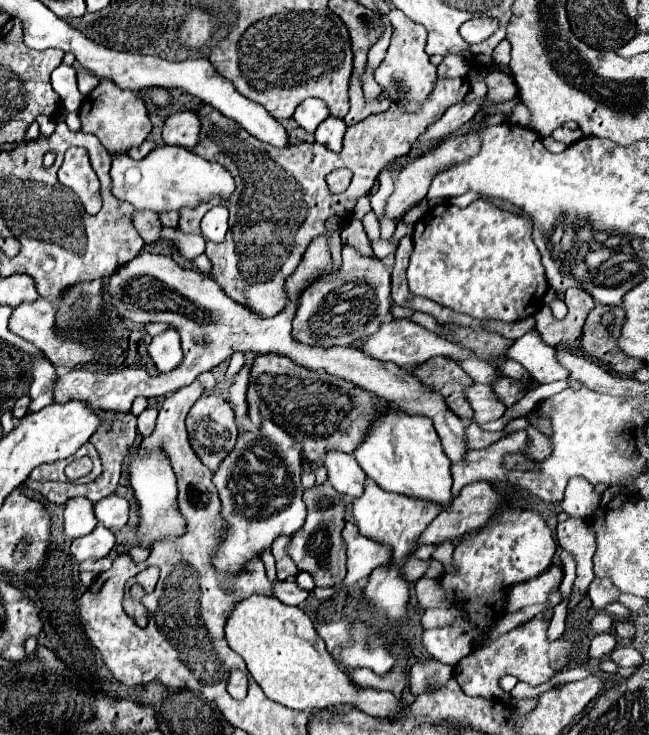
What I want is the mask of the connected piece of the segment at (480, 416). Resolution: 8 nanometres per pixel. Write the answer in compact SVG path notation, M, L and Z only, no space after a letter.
M475 383L467 388L466 392L467 400L473 404L473 410L477 412L477 422L481 424L501 418L507 410L493 389L486 387L491 386Z

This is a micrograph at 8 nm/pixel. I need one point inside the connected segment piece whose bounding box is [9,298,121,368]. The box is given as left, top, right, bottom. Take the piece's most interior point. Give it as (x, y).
(34, 321)

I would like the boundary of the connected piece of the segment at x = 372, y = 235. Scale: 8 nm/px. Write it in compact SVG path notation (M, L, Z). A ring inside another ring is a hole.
M369 212L365 218L363 218L363 228L365 228L365 234L369 240L379 240L381 234L379 234L379 220L375 216L375 212Z

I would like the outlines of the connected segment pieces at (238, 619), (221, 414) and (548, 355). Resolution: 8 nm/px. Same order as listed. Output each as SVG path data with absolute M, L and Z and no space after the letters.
M251 594L249 598L239 600L227 620L225 638L231 650L245 660L247 670L263 692L287 708L307 712L337 704L353 704L377 718L389 718L403 708L401 700L393 698L391 692L357 690L349 676L337 668L309 616L301 608L287 606L273 596Z
M201 396L189 416L187 416L187 432L189 432L189 442L191 448L195 450L195 454L199 456L199 460L211 468L217 470L219 464L227 458L227 454L233 450L235 440L237 440L237 426L235 426L235 416L233 416L233 408L227 400L223 400L221 396Z
M537 328L517 338L507 348L507 356L523 364L523 368L541 384L567 378L565 370L557 366L557 360L553 358L553 346L541 338L541 332Z

